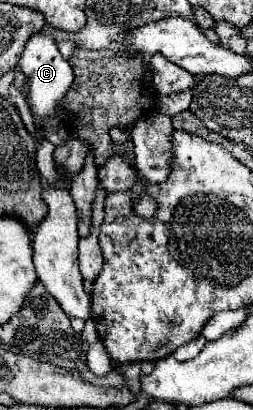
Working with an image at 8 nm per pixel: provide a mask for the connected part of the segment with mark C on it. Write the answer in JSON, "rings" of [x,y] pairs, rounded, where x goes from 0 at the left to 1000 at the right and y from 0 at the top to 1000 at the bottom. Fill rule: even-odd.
{"rings":[[[138,83],[123,88],[123,98],[99,107],[99,122],[83,132],[75,146],[75,166],[99,185],[99,244],[123,263],[123,278],[138,288],[154,288],[162,298],[178,298],[202,283],[225,283],[225,263],[233,263],[233,244],[265,229],[281,200],[289,200],[289,171],[273,161],[265,146],[249,146],[249,137],[225,122],[225,107],[202,88],[186,83]]]}

